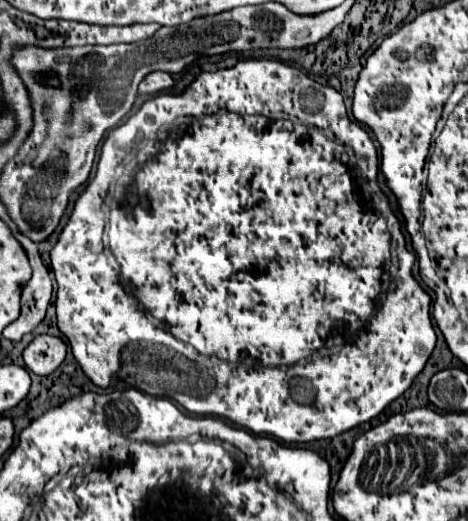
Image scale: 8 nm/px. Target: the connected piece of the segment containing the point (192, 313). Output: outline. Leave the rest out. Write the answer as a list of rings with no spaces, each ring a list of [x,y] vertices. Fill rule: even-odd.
[[[274,59],[240,61],[232,69],[202,73],[180,95],[160,93],[148,99],[126,123],[110,131],[108,139],[104,140],[96,176],[80,193],[64,231],[60,233],[58,243],[50,251],[52,269],[58,283],[58,329],[70,341],[74,359],[80,363],[82,371],[90,377],[90,381],[98,387],[108,387],[112,379],[118,379],[124,381],[128,387],[146,391],[148,395],[174,399],[194,415],[218,415],[256,435],[270,437],[270,427],[290,427],[290,431],[294,431],[294,427],[326,427],[326,435],[318,435],[318,439],[328,439],[378,417],[396,397],[400,397],[412,385],[414,377],[424,369],[436,345],[436,333],[430,321],[430,295],[414,281],[412,273],[406,273],[406,269],[402,269],[402,265],[400,275],[398,271],[392,271],[390,233],[386,231],[386,219],[382,219],[378,211],[372,209],[368,203],[370,195],[366,191],[366,185],[370,173],[374,177],[378,173],[376,147],[370,141],[368,133],[358,123],[348,119],[342,95],[330,85],[318,85],[294,65]],[[106,219],[110,219],[112,225],[108,231],[112,239],[110,251],[120,265],[122,281],[132,287],[132,295],[124,289],[118,273],[106,261],[102,243]],[[114,227],[126,229],[128,237],[124,239],[124,243],[120,241],[120,245],[116,243],[118,237],[114,237]],[[142,307],[152,317],[162,321],[168,331],[152,325]],[[316,349],[332,351],[334,355],[314,355],[318,353]]]

